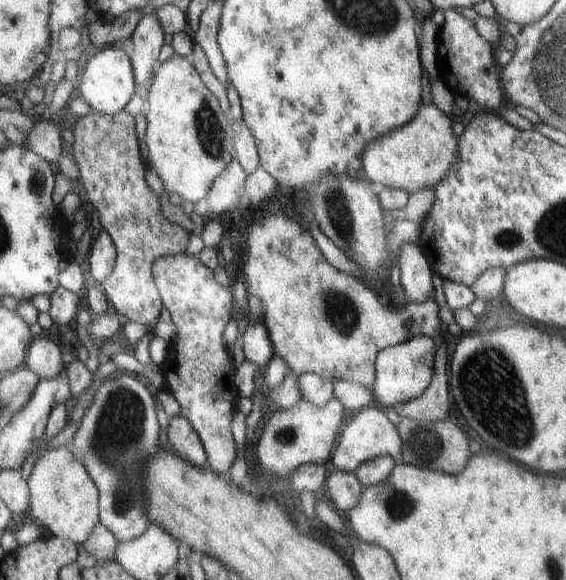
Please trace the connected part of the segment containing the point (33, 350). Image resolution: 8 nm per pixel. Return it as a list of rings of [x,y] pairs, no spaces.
[[[54,333],[36,338],[31,345],[26,365],[36,372],[42,380],[55,380],[65,370],[62,344]]]

